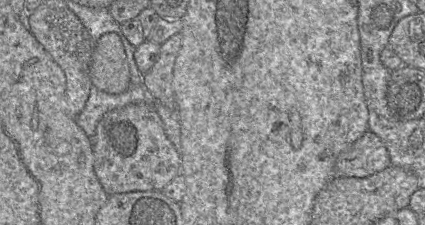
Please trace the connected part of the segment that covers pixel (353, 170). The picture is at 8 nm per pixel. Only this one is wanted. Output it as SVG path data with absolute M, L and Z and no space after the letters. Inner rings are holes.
M371 131L365 132L349 149L339 155L335 176L363 178L391 166L383 141Z

